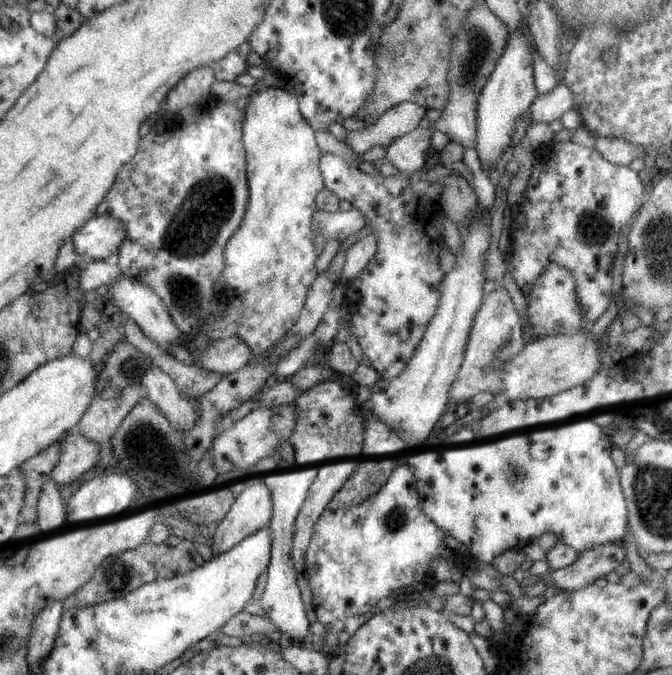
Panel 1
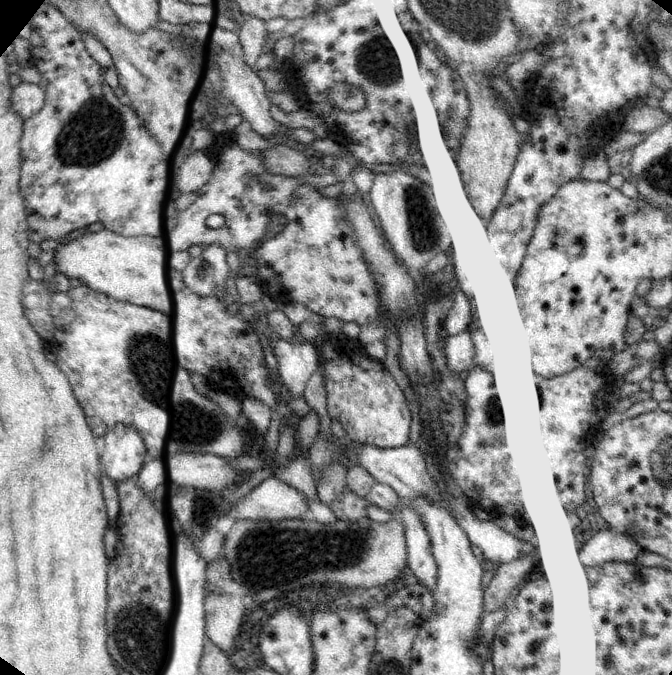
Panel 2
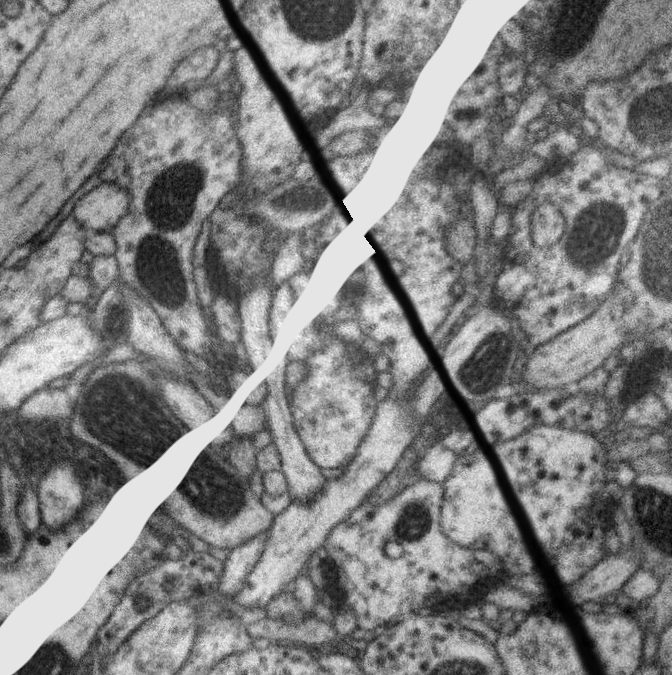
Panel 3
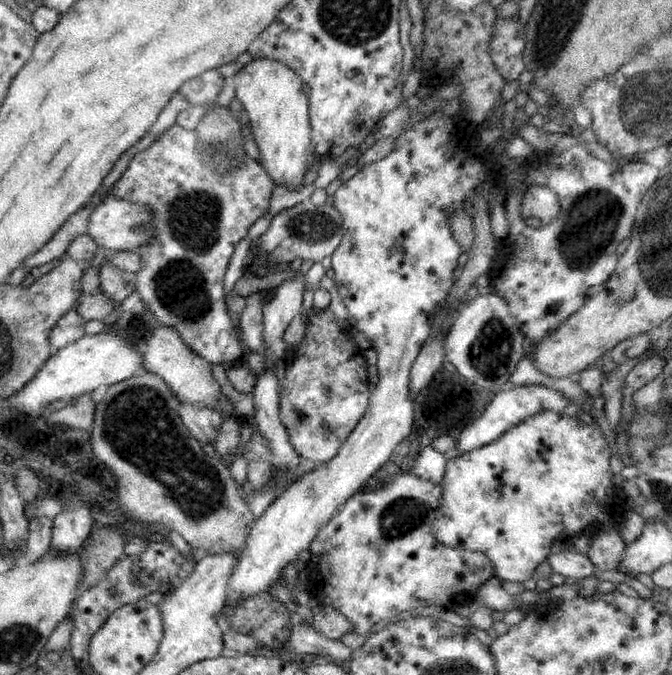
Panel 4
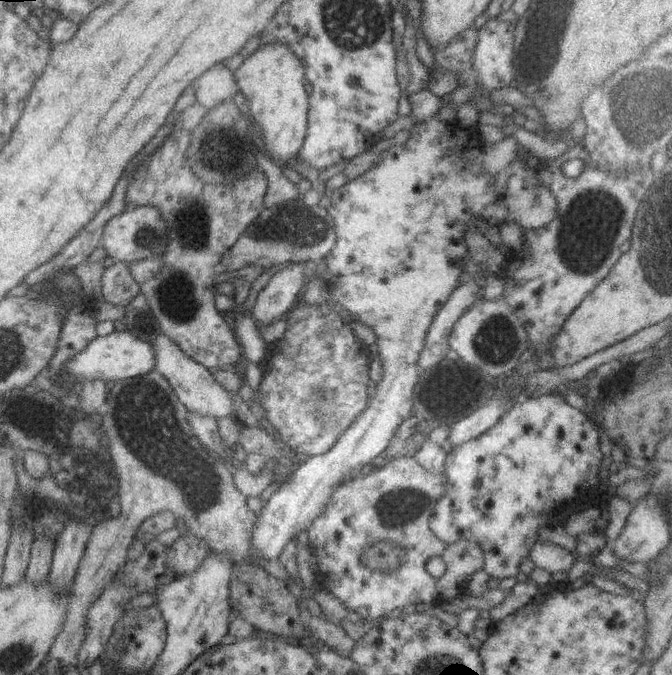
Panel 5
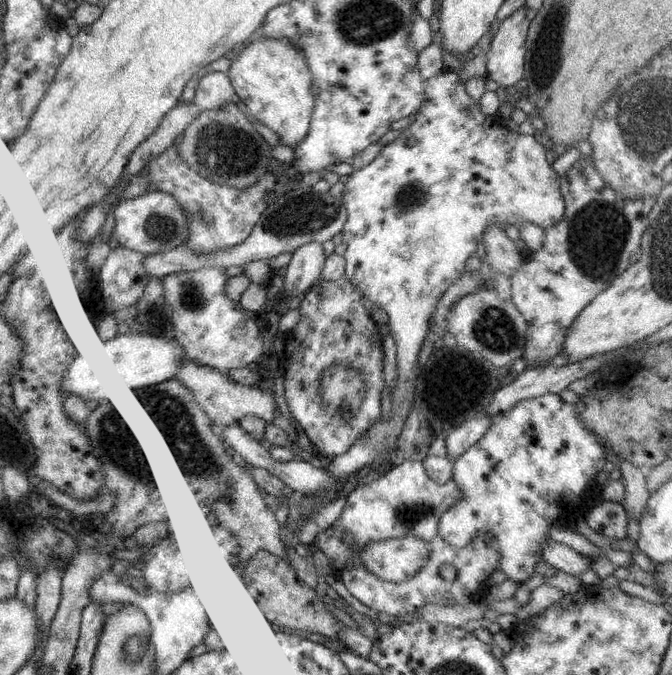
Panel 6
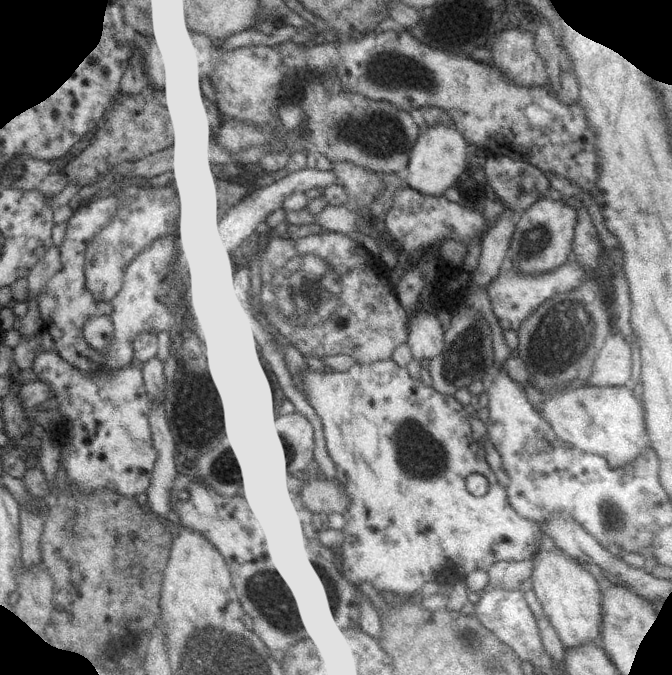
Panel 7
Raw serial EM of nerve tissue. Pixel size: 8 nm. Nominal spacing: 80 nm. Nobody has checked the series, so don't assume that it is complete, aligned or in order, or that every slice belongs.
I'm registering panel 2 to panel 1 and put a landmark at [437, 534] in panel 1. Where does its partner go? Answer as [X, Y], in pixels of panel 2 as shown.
[567, 376]

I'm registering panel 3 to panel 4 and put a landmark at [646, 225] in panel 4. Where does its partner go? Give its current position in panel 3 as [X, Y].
[649, 237]

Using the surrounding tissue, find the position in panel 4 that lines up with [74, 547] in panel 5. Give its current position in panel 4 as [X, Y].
[68, 543]

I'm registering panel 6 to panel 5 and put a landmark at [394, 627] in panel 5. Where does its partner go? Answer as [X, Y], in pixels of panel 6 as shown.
[407, 630]

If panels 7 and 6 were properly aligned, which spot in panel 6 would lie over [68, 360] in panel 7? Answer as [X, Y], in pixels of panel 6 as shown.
[500, 539]

